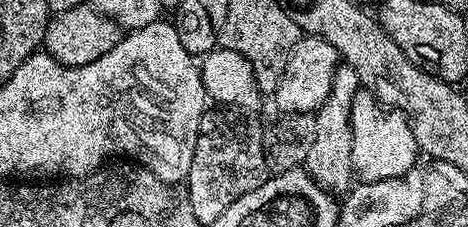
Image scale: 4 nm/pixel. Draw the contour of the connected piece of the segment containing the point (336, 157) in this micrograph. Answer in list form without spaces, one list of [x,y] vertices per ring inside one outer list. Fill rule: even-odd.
[[[340,64],[335,72],[333,87],[323,106],[314,114],[316,121],[316,138],[309,150],[305,168],[324,189],[335,191],[335,188],[346,190],[347,180],[352,180],[351,171],[351,108],[353,99],[361,92],[357,71],[349,64]]]

